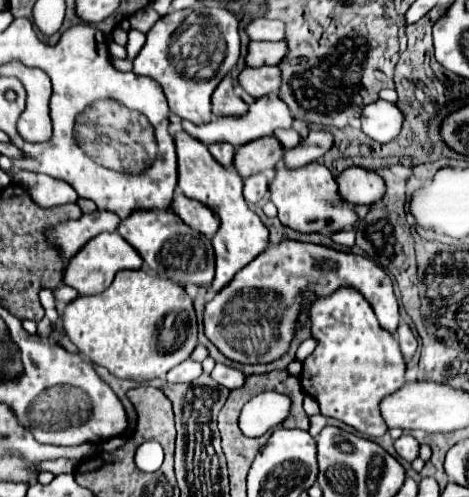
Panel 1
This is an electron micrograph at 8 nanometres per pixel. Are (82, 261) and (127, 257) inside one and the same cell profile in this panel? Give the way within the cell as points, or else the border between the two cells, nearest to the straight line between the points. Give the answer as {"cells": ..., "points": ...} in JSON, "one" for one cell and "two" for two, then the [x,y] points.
{"cells":"one","points":[[106,261]]}

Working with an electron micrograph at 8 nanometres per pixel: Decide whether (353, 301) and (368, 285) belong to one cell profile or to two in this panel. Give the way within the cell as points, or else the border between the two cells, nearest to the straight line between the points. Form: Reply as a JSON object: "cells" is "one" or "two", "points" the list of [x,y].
{"cells":"two","points":[[308,306],[310,301],[319,296],[329,295],[341,286],[349,285],[353,288],[358,288],[359,292],[373,307],[381,328],[395,336]]}

